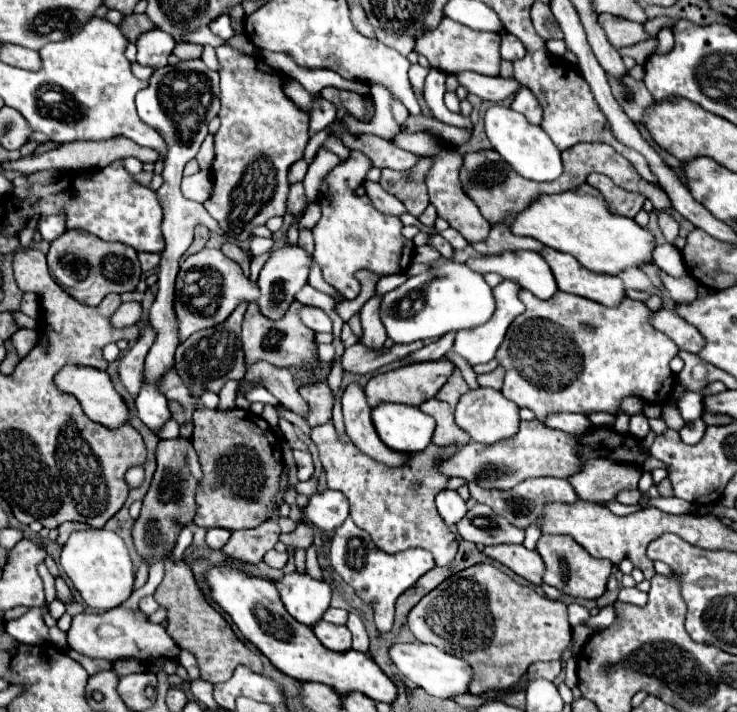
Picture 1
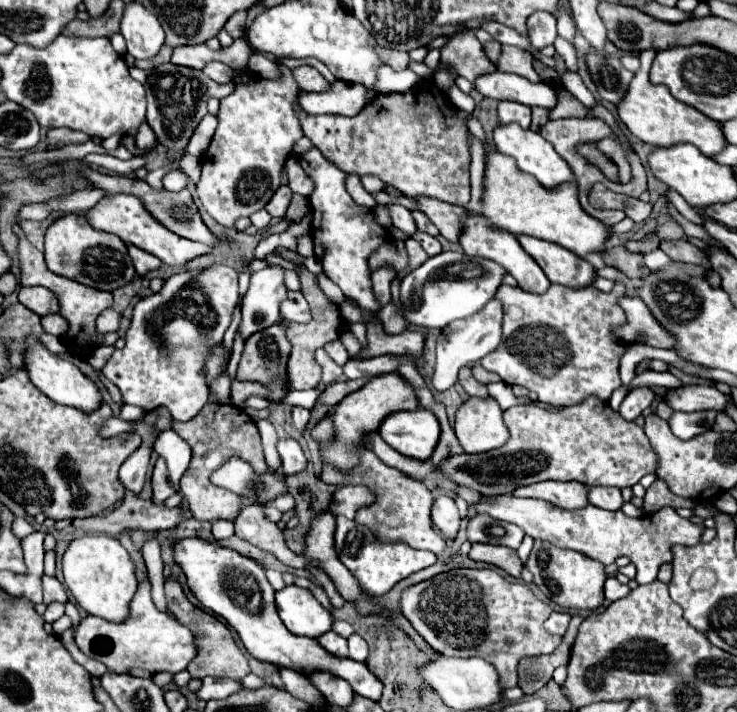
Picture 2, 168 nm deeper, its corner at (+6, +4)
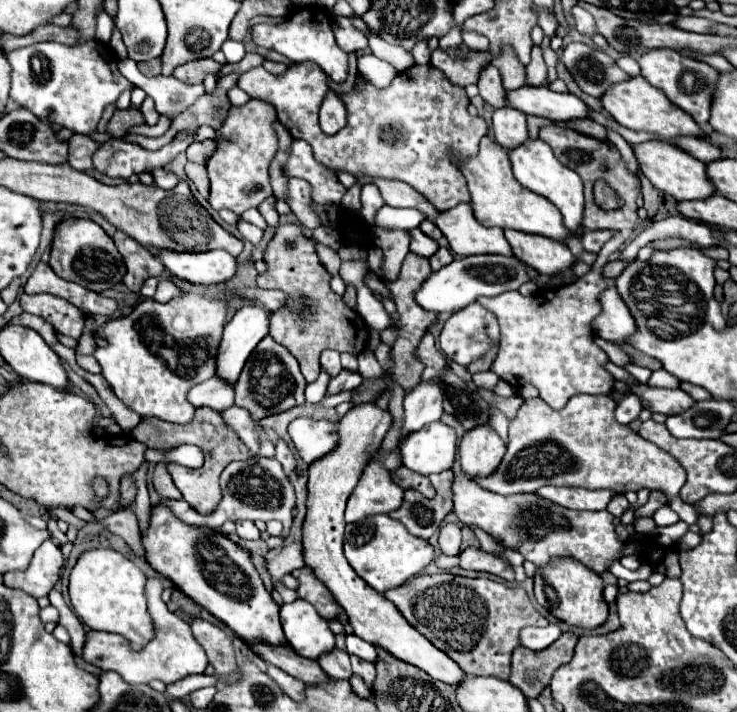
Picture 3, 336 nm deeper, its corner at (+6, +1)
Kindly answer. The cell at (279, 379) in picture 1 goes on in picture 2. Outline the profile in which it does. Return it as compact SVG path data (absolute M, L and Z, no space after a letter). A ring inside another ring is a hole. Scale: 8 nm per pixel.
M296 406L296 408L294 408L294 412L292 412L294 428L296 428L298 432L302 432L302 434L304 434L304 432L306 432L306 426L308 426L308 420L310 420L310 410Z

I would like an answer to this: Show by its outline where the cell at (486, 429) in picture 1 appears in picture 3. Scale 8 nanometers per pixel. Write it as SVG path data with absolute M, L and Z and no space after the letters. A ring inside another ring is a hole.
M484 423L464 433L458 449L464 473L470 477L484 477L490 475L502 461L506 443L488 423Z

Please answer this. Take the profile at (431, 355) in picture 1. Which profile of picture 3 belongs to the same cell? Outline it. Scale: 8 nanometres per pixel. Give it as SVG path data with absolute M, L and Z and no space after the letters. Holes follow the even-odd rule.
M342 369L338 377L332 377L328 385L328 393L338 393L338 391L350 391L356 389L362 383L362 375L358 371L348 371Z

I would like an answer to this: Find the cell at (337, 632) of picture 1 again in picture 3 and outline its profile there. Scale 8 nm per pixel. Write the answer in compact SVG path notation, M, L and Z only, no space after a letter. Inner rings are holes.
M334 647L328 653L322 653L318 657L320 667L332 677L332 679L348 679L352 675L350 667L350 655L338 647Z

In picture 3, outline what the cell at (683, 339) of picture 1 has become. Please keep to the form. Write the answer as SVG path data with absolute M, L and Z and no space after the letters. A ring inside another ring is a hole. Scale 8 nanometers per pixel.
M608 287L600 295L600 303L602 313L594 319L594 333L610 343L626 343L626 339L632 337L638 327L628 305L618 295L618 289Z

